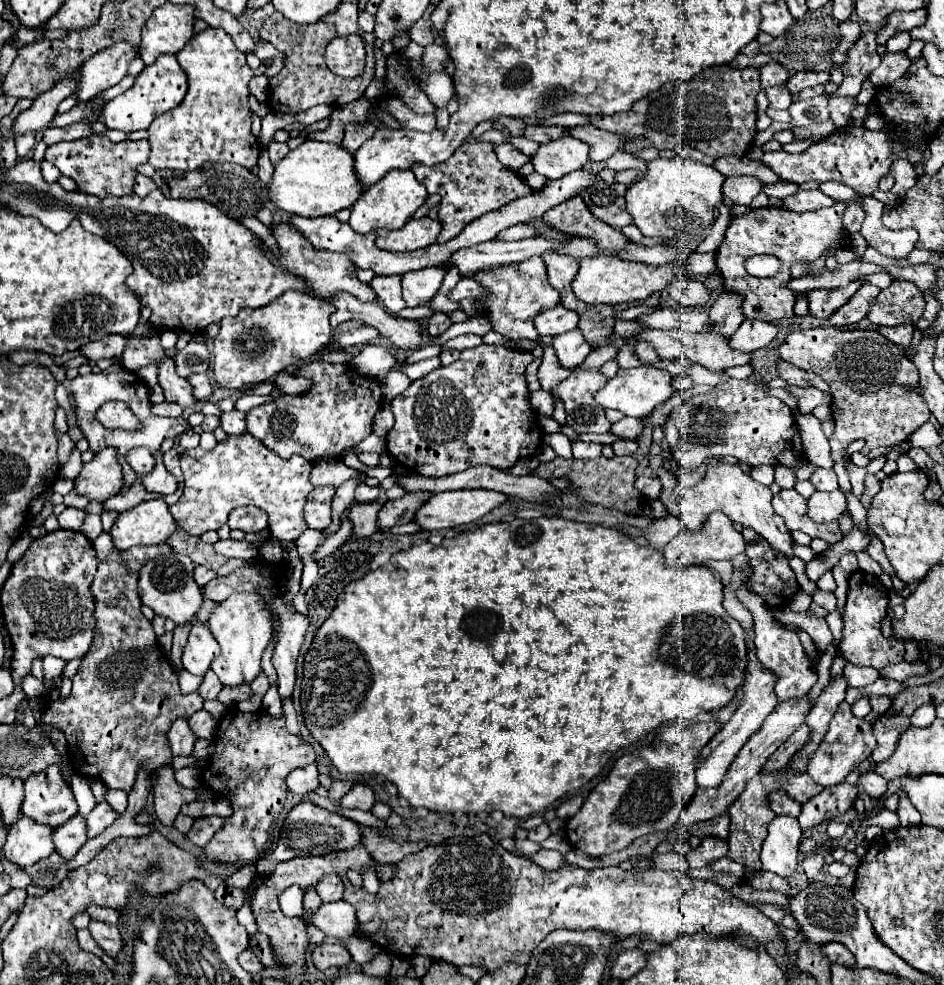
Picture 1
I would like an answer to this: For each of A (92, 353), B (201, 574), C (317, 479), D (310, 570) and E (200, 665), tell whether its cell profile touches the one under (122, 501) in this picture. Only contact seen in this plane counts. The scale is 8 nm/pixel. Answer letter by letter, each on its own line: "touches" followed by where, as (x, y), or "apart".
A: apart
B: apart
C: apart
D: apart
E: apart

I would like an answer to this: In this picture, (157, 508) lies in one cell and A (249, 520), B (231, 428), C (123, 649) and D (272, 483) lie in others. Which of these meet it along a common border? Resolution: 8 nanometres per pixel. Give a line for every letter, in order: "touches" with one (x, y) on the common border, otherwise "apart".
A: apart
B: apart
C: touches (132, 546)
D: touches (173, 517)

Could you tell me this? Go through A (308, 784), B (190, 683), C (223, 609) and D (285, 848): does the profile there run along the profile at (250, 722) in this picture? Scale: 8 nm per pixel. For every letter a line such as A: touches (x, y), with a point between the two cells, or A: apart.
A: touches (293, 770)
B: apart
C: apart
D: touches (264, 854)

